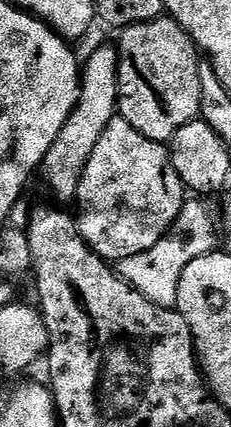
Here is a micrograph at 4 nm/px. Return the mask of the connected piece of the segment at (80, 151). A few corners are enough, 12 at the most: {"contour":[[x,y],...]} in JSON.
{"contour":[[115,48],[83,62],[76,105],[42,162],[71,202],[88,156],[118,113]]}

